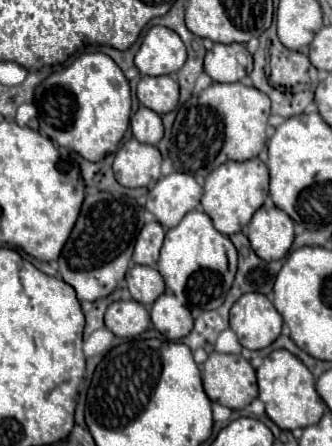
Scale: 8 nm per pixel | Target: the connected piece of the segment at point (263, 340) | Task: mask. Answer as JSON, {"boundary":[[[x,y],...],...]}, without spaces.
{"boundary":[[[262,293],[242,295],[230,309],[230,327],[246,349],[272,345],[282,331],[282,317]]]}

